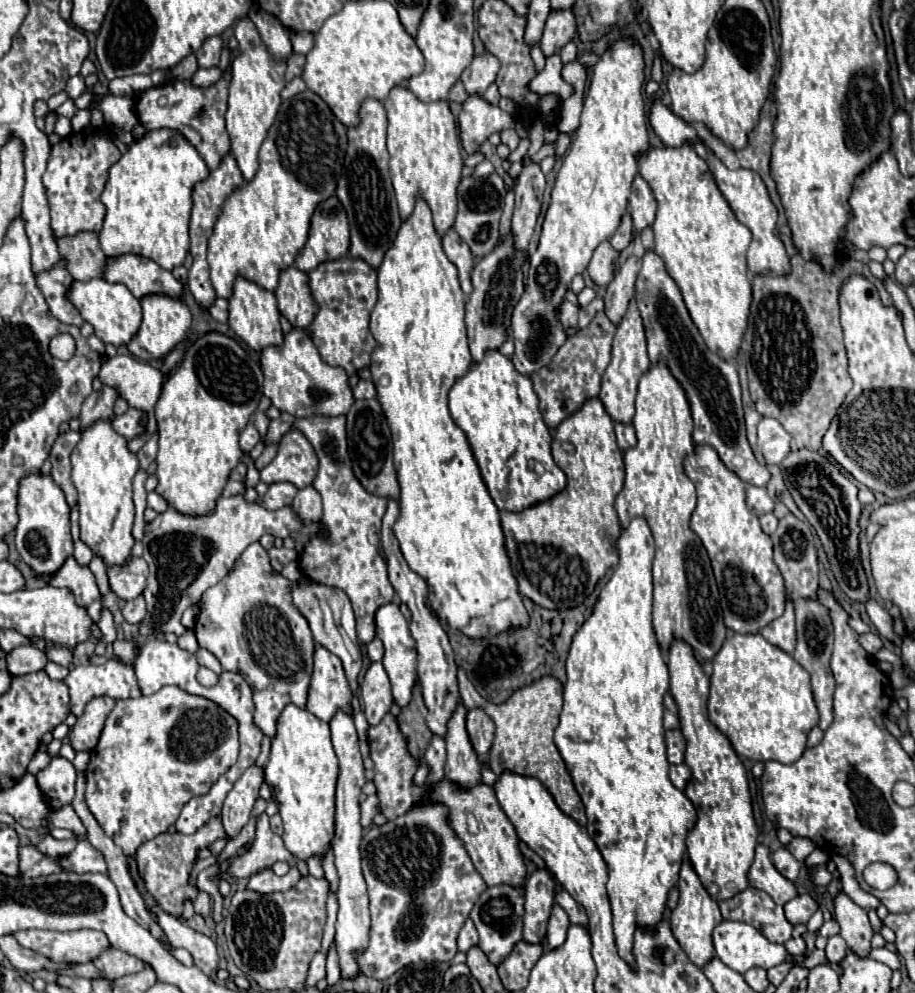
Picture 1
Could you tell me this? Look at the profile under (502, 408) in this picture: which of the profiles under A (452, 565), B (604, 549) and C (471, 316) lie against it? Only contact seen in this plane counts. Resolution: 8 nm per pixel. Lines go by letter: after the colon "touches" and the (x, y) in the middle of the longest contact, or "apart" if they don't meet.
A: touches (468, 441)
B: touches (553, 494)
C: touches (484, 353)

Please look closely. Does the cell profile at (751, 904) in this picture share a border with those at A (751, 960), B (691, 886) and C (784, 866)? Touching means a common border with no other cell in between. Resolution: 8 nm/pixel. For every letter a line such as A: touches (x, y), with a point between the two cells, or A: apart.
A: touches (756, 930)
B: touches (719, 910)
C: apart

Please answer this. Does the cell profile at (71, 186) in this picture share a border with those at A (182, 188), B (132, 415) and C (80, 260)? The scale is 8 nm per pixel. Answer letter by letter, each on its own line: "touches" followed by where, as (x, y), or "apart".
A: touches (103, 190)
B: apart
C: touches (78, 232)

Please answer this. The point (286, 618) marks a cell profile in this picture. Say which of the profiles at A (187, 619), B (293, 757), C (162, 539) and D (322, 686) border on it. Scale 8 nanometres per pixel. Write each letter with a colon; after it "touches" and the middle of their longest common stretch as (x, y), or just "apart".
A: touches (196, 618)
B: touches (280, 713)
C: touches (229, 570)
D: touches (310, 675)

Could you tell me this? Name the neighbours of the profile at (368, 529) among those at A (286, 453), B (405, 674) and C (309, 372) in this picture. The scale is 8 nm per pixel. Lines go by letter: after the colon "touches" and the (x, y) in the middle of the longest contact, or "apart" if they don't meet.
A: touches (312, 448)
B: touches (374, 616)
C: touches (321, 414)

